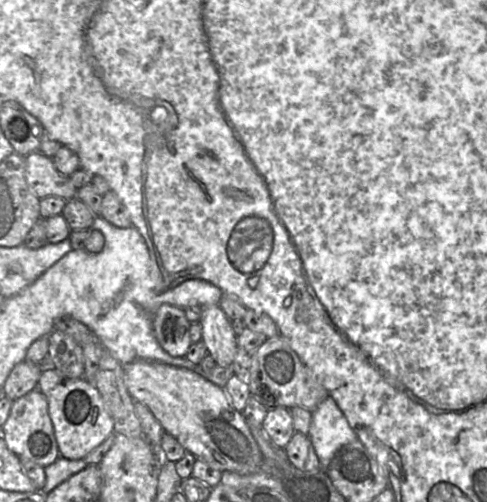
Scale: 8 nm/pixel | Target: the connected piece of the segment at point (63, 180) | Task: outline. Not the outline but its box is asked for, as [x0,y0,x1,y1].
[25,152,77,201]

